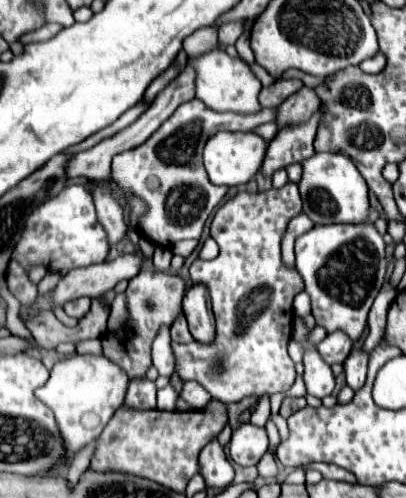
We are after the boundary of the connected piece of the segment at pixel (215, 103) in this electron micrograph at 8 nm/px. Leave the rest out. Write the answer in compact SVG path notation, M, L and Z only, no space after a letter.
M212 50L212 52L200 54L200 56L192 56L190 66L196 72L196 80L194 80L196 98L202 100L208 108L212 108L216 112L232 110L232 112L240 112L240 114L260 110L258 92L260 92L262 84L254 76L252 68L242 58L232 58L224 50Z

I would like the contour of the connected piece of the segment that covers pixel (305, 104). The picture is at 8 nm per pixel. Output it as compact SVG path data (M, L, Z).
M304 86L280 104L280 114L276 118L276 124L280 128L288 126L288 124L300 124L300 122L308 120L320 106L322 106L322 102L320 102L316 90Z

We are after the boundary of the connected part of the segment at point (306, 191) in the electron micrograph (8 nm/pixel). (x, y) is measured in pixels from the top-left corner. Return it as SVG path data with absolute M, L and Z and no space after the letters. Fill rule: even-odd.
M316 152L302 162L302 180L298 182L304 202L302 212L314 224L338 224L338 222L366 222L368 216L368 186L354 162L338 152Z

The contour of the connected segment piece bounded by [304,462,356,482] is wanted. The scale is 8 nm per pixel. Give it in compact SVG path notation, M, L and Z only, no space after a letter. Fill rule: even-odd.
M308 464L304 466L304 470L318 470L322 472L322 476L326 480L342 480L342 482L356 482L356 476L340 466L334 466L334 464Z

